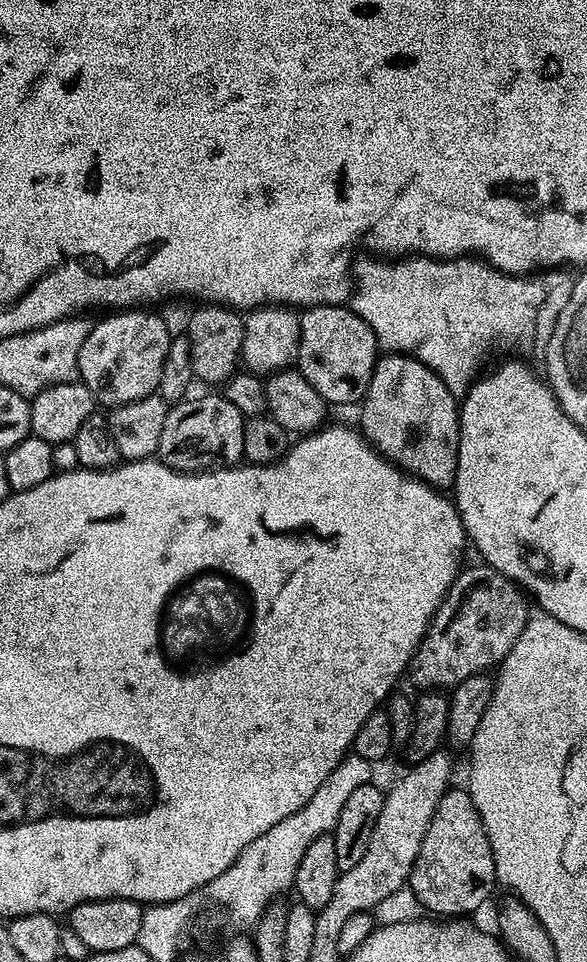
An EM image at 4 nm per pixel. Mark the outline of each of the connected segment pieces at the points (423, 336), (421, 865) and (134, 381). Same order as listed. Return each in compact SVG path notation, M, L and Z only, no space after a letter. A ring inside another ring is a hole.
M413 255L411 258L400 258L397 259L395 262L388 262L392 264L383 264L383 259L380 258L368 258L372 260L360 260L357 262L355 261L354 264L354 276L356 272L356 280L358 283L361 284L364 289L361 290L360 296L356 296L353 298L352 301L350 301L350 307L352 311L357 312L358 315L361 316L361 318L366 322L366 326L370 326L370 330L374 330L374 334L376 335L376 342L377 345L385 353L388 354L399 354L402 356L413 356L418 360L421 360L421 362L431 370L434 374L438 374L442 378L442 382L446 382L446 386L450 391L452 391L453 396L460 398L463 397L464 393L468 391L469 388L473 387L474 381L481 375L482 369L485 367L483 366L484 363L488 360L488 355L491 354L492 351L495 350L495 348L504 348L507 346L507 344L516 344L519 342L520 339L523 338L523 336L531 337L533 333L536 331L536 316L539 314L540 307L542 306L545 299L547 299L549 294L549 289L547 287L544 288L544 284L540 280L540 278L533 278L531 275L526 276L511 276L510 274L506 274L505 272L500 272L497 270L497 268L493 268L491 264L485 262L483 259L480 258L461 258L458 260L433 260L431 256L417 256Z
M450 790L426 830L420 857L412 868L410 891L429 913L440 918L464 918L467 912L478 911L495 888L498 881L492 846L472 795L467 790Z
M120 310L115 314L108 314L105 320L95 321L86 342L82 342L82 350L78 354L80 367L79 379L91 390L93 397L109 409L119 404L129 404L153 395L163 376L163 362L167 351L170 350L173 333L168 333L168 324L160 316L155 316L152 310Z

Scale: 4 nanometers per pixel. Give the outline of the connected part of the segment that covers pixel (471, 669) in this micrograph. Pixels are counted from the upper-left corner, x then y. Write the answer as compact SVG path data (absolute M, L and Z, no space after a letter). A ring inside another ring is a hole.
M488 574L485 580L480 580L464 596L464 601L456 608L456 613L448 620L445 628L433 626L429 628L428 635L420 642L420 649L416 651L410 665L410 680L417 684L420 690L451 690L466 678L487 673L487 668L495 669L503 664L506 654L518 642L522 630L528 625L530 611L529 601L519 584L499 574Z

